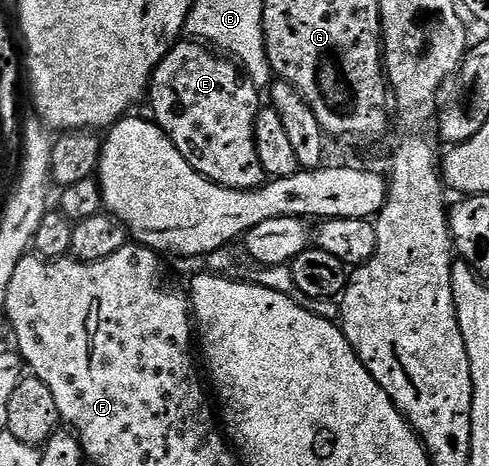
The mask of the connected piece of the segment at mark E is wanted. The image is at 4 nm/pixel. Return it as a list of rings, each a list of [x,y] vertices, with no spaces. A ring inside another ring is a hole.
[[[180,41],[151,74],[150,114],[167,134],[169,141],[177,145],[177,153],[181,153],[181,157],[185,157],[185,161],[189,161],[189,165],[201,173],[201,177],[229,189],[251,191],[255,187],[262,187],[265,182],[261,157],[257,157],[255,144],[255,122],[261,110],[259,95],[260,88],[255,87],[253,81],[230,58],[198,41]]]

